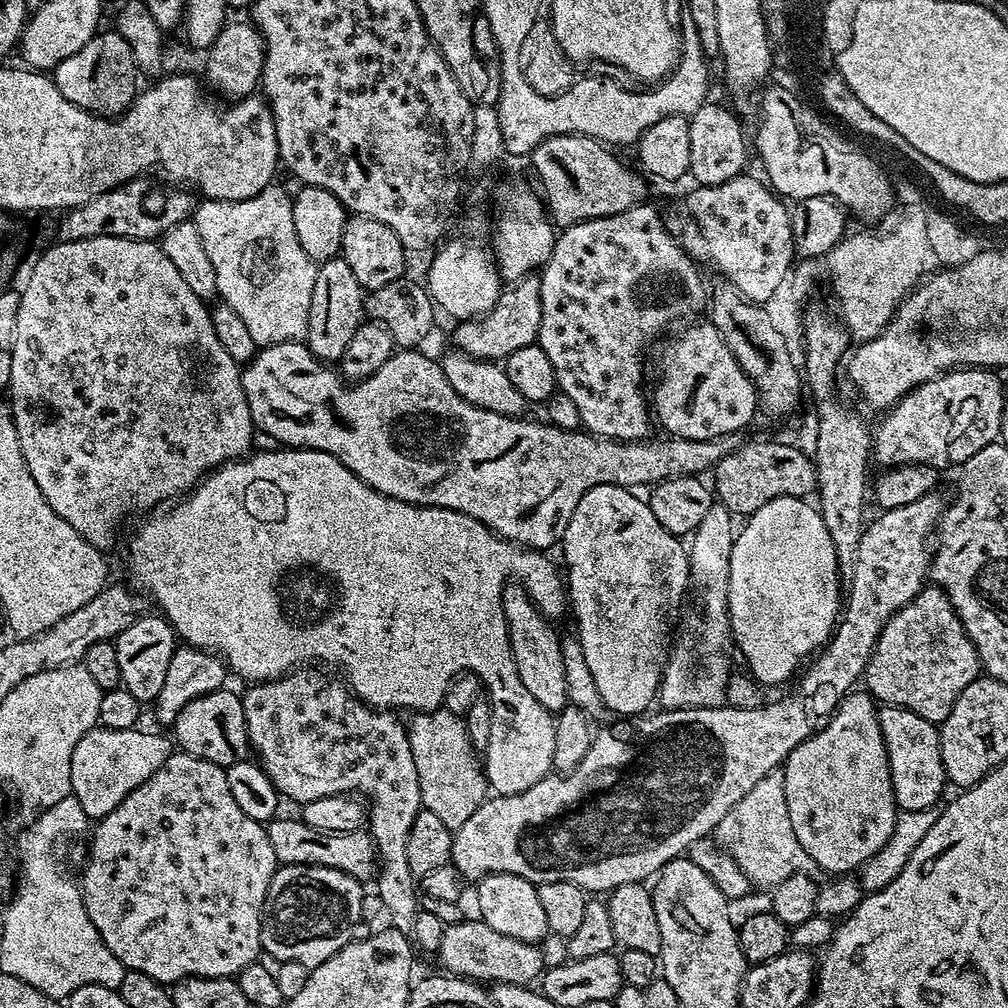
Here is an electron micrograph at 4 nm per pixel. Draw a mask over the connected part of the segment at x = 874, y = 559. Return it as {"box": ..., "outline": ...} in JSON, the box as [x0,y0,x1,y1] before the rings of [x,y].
{"box":[799,495,942,696],"outline":[[[935,495],[923,496],[918,498],[918,502],[910,502],[910,506],[898,506],[881,511],[879,513],[881,516],[873,524],[871,522],[865,527],[864,533],[861,534],[861,546],[858,548],[858,562],[850,581],[852,589],[849,592],[847,589],[846,592],[842,619],[837,623],[832,638],[823,651],[803,669],[804,677],[802,677],[803,672],[799,677],[802,695],[812,696],[815,692],[822,691],[824,687],[855,689],[857,687],[856,679],[859,676],[861,679],[867,673],[868,659],[872,656],[874,646],[878,642],[886,622],[890,622],[892,615],[898,610],[902,610],[902,606],[909,604],[919,594],[920,589],[925,587],[926,581],[929,579],[930,544],[928,548],[928,535],[931,532],[933,535],[934,525],[942,515],[942,504],[939,504],[936,499]]]}

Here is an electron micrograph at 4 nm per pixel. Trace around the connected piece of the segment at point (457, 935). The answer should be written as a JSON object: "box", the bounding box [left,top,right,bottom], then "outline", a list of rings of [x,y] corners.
{"box":[435,918,545,985],"outline":[[[479,918],[460,920],[457,924],[449,923],[444,929],[440,945],[435,955],[440,956],[440,964],[445,973],[467,978],[473,982],[494,984],[531,985],[532,979],[545,971],[544,956],[540,953],[540,944],[518,942],[518,938],[506,938],[506,934],[498,934],[498,930],[490,930],[486,922]]]}

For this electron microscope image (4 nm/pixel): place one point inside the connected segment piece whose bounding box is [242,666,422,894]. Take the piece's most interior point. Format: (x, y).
(315, 738)

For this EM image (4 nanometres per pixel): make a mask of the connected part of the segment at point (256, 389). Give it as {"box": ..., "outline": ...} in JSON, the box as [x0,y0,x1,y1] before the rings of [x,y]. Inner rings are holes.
{"box":[241,340,738,550],"outline":[[[284,340],[281,344],[270,344],[261,347],[256,355],[248,361],[246,367],[241,371],[242,386],[246,394],[246,402],[250,406],[253,425],[260,428],[268,436],[273,436],[276,442],[289,448],[316,448],[319,452],[328,452],[331,456],[336,456],[344,463],[348,469],[355,474],[359,480],[366,481],[376,492],[382,492],[387,496],[393,496],[395,500],[405,500],[408,504],[421,504],[424,508],[449,508],[455,512],[466,514],[478,522],[482,522],[491,532],[503,538],[510,540],[514,544],[519,544],[525,548],[534,548],[537,550],[552,550],[552,548],[561,543],[564,538],[564,531],[570,522],[570,514],[574,514],[574,506],[594,486],[599,484],[616,484],[619,488],[629,490],[639,489],[639,484],[648,484],[655,486],[661,480],[669,480],[672,476],[700,476],[704,471],[715,469],[716,464],[726,454],[730,454],[738,446],[738,440],[735,435],[719,436],[713,440],[681,440],[679,438],[664,438],[661,444],[652,444],[653,442],[629,442],[626,440],[607,440],[601,436],[593,436],[590,432],[577,430],[575,432],[565,432],[563,428],[557,428],[551,422],[539,424],[536,420],[521,418],[518,416],[503,416],[494,414],[494,410],[482,410],[466,398],[462,398],[446,382],[446,374],[440,369],[439,363],[422,353],[420,350],[396,350],[392,357],[378,370],[364,380],[355,381],[351,387],[346,386],[339,371],[327,363],[321,362],[310,349],[307,343],[300,340]],[[290,381],[298,384],[299,390],[290,390]]]}

